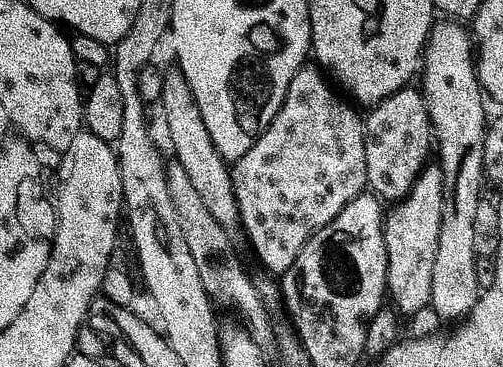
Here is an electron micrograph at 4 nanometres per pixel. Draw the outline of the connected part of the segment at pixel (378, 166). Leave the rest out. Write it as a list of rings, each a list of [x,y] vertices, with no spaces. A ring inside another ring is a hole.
[[[407,88],[396,92],[388,100],[384,100],[379,106],[373,107],[365,119],[366,128],[366,163],[368,164],[368,186],[383,203],[397,204],[407,198],[410,189],[426,169],[430,158],[430,141],[433,143],[436,138],[432,129],[430,113],[426,107],[426,99],[418,88]]]

